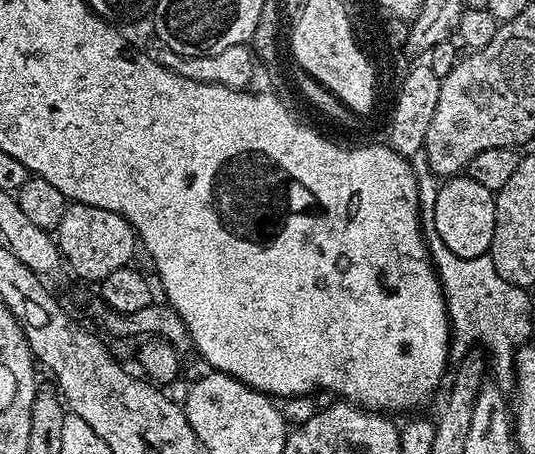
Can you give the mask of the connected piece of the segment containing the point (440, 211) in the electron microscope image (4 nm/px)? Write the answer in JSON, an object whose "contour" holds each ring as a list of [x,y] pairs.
{"contour":[[[466,176],[448,177],[439,187],[432,214],[431,226],[454,255],[469,258],[490,251],[495,231],[495,194],[485,184]]]}

